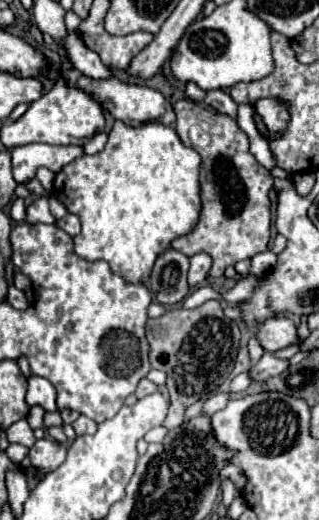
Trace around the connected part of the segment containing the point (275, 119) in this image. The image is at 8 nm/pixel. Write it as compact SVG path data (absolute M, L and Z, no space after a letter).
M275 97L260 99L255 104L255 111L263 119L271 139L277 139L287 131L291 115L283 99L275 99Z

